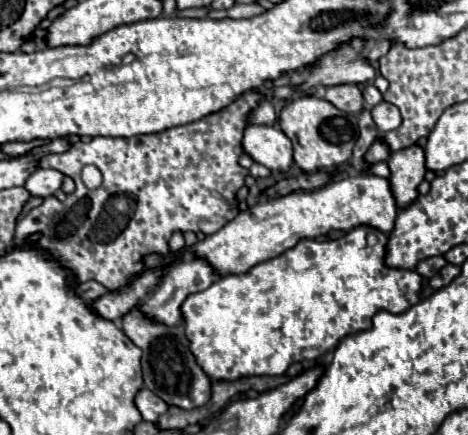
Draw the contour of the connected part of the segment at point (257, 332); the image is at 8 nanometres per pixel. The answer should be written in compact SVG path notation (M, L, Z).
M358 225L344 237L334 241L302 239L286 253L258 263L248 273L232 273L220 277L206 291L190 295L182 305L186 321L186 337L190 339L190 351L196 355L198 365L214 381L234 381L252 375L284 375L292 363L320 361L332 355L332 347L346 335L366 331L372 327L372 315L376 311L408 311L408 307L420 301L422 277L410 269L392 269L384 263L388 235L373 229L378 238L374 247L366 245L370 227Z

